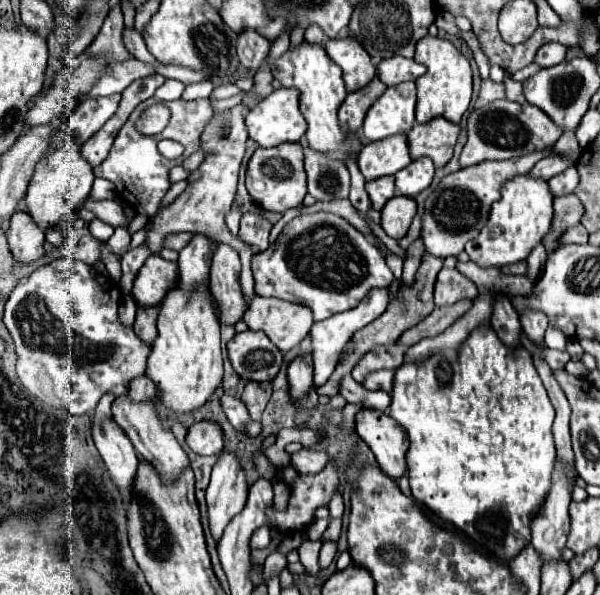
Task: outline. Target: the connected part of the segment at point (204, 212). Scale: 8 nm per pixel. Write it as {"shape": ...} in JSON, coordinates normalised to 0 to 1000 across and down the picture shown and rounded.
{"shape":[[[403,173],[373,190],[360,187],[353,193],[350,207],[340,213],[340,220],[333,227],[333,247],[340,254],[337,277],[313,294],[310,321],[287,345],[280,345],[267,361],[260,361],[250,388],[243,395],[243,412],[260,429],[270,418],[270,405],[277,395],[317,388],[317,392],[340,392],[363,408],[377,408],[377,412],[390,415],[403,439],[403,459],[400,459],[403,489],[410,496],[410,506],[417,506],[423,499],[423,486],[420,486],[423,472],[420,472],[420,452],[417,452],[417,435],[420,435],[423,422],[417,415],[410,415],[410,408],[403,408],[397,398],[390,398],[373,375],[373,358],[383,355],[390,328],[393,328],[397,284],[400,284],[403,264],[410,254],[410,234],[413,234],[413,224],[407,213],[407,176]]]}

